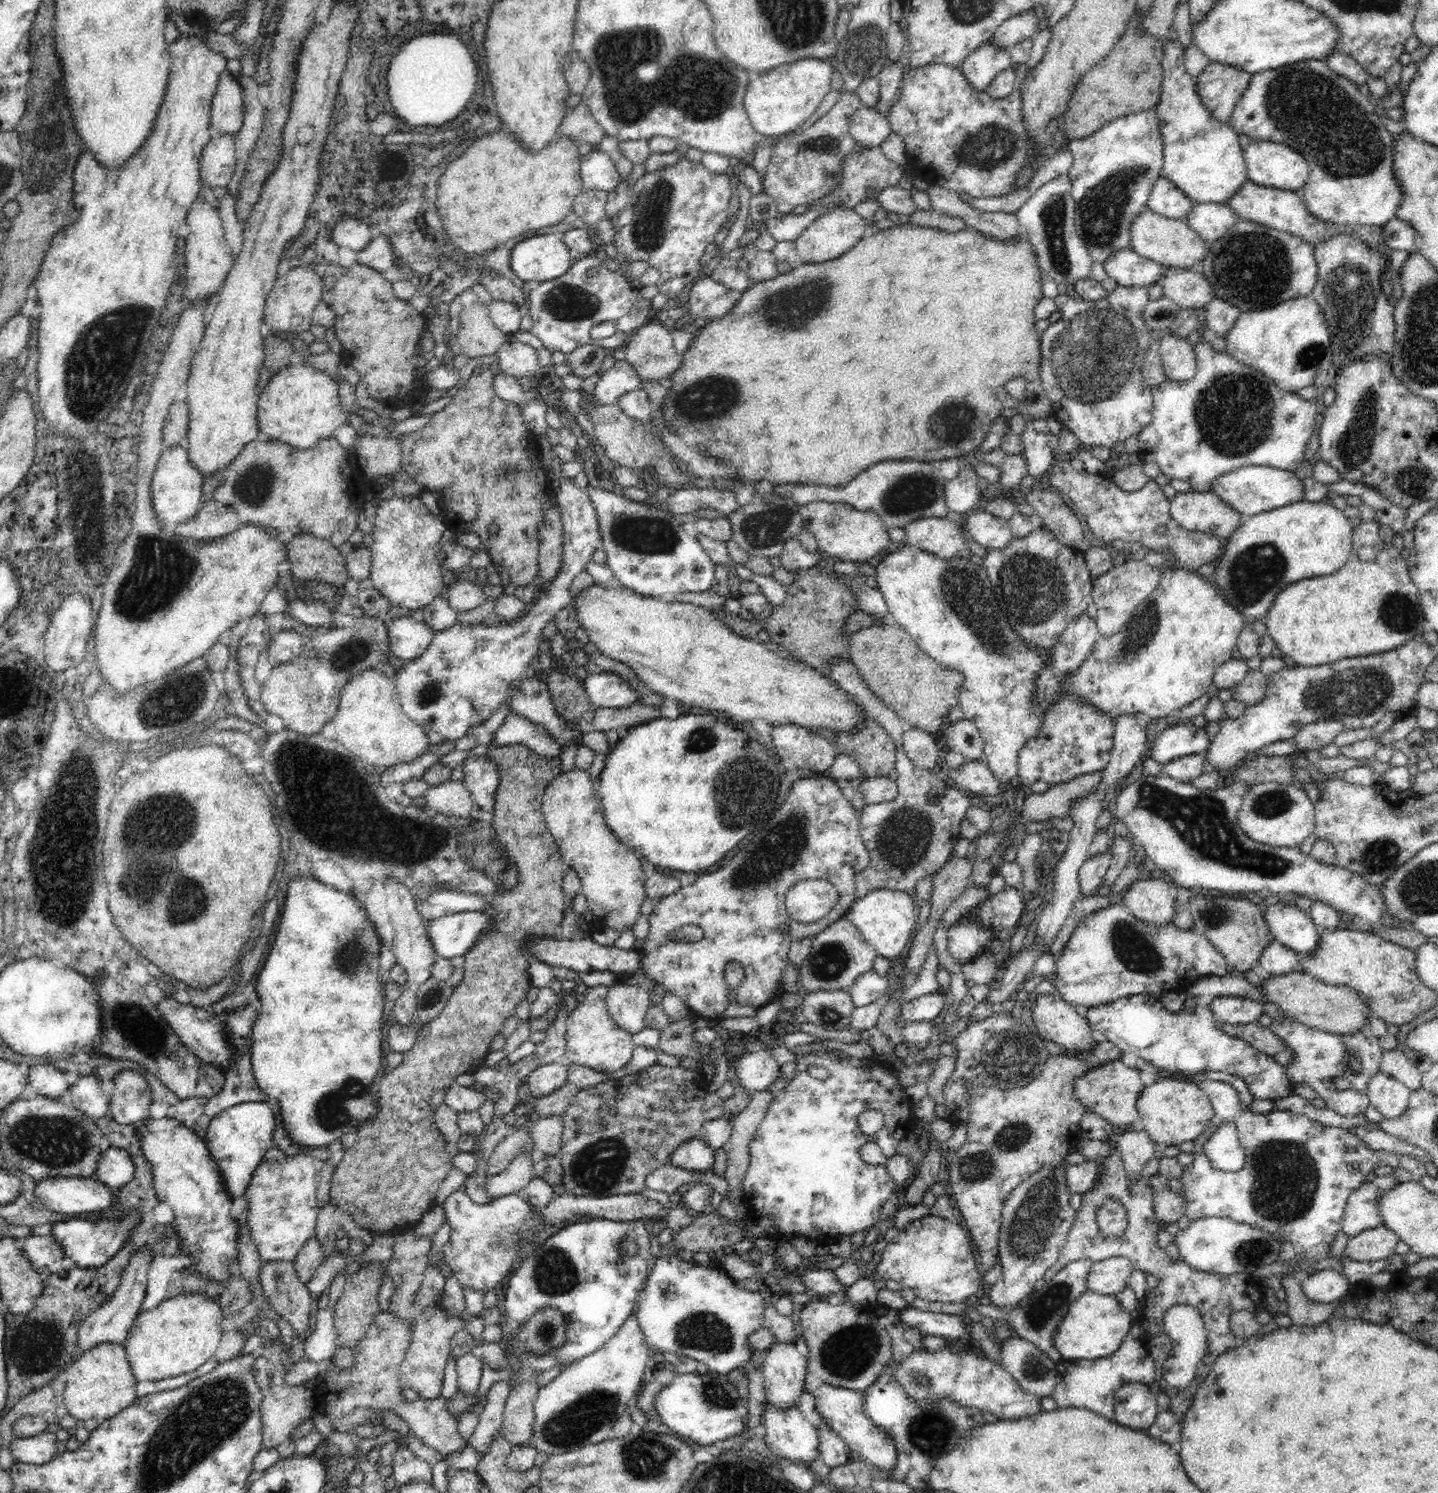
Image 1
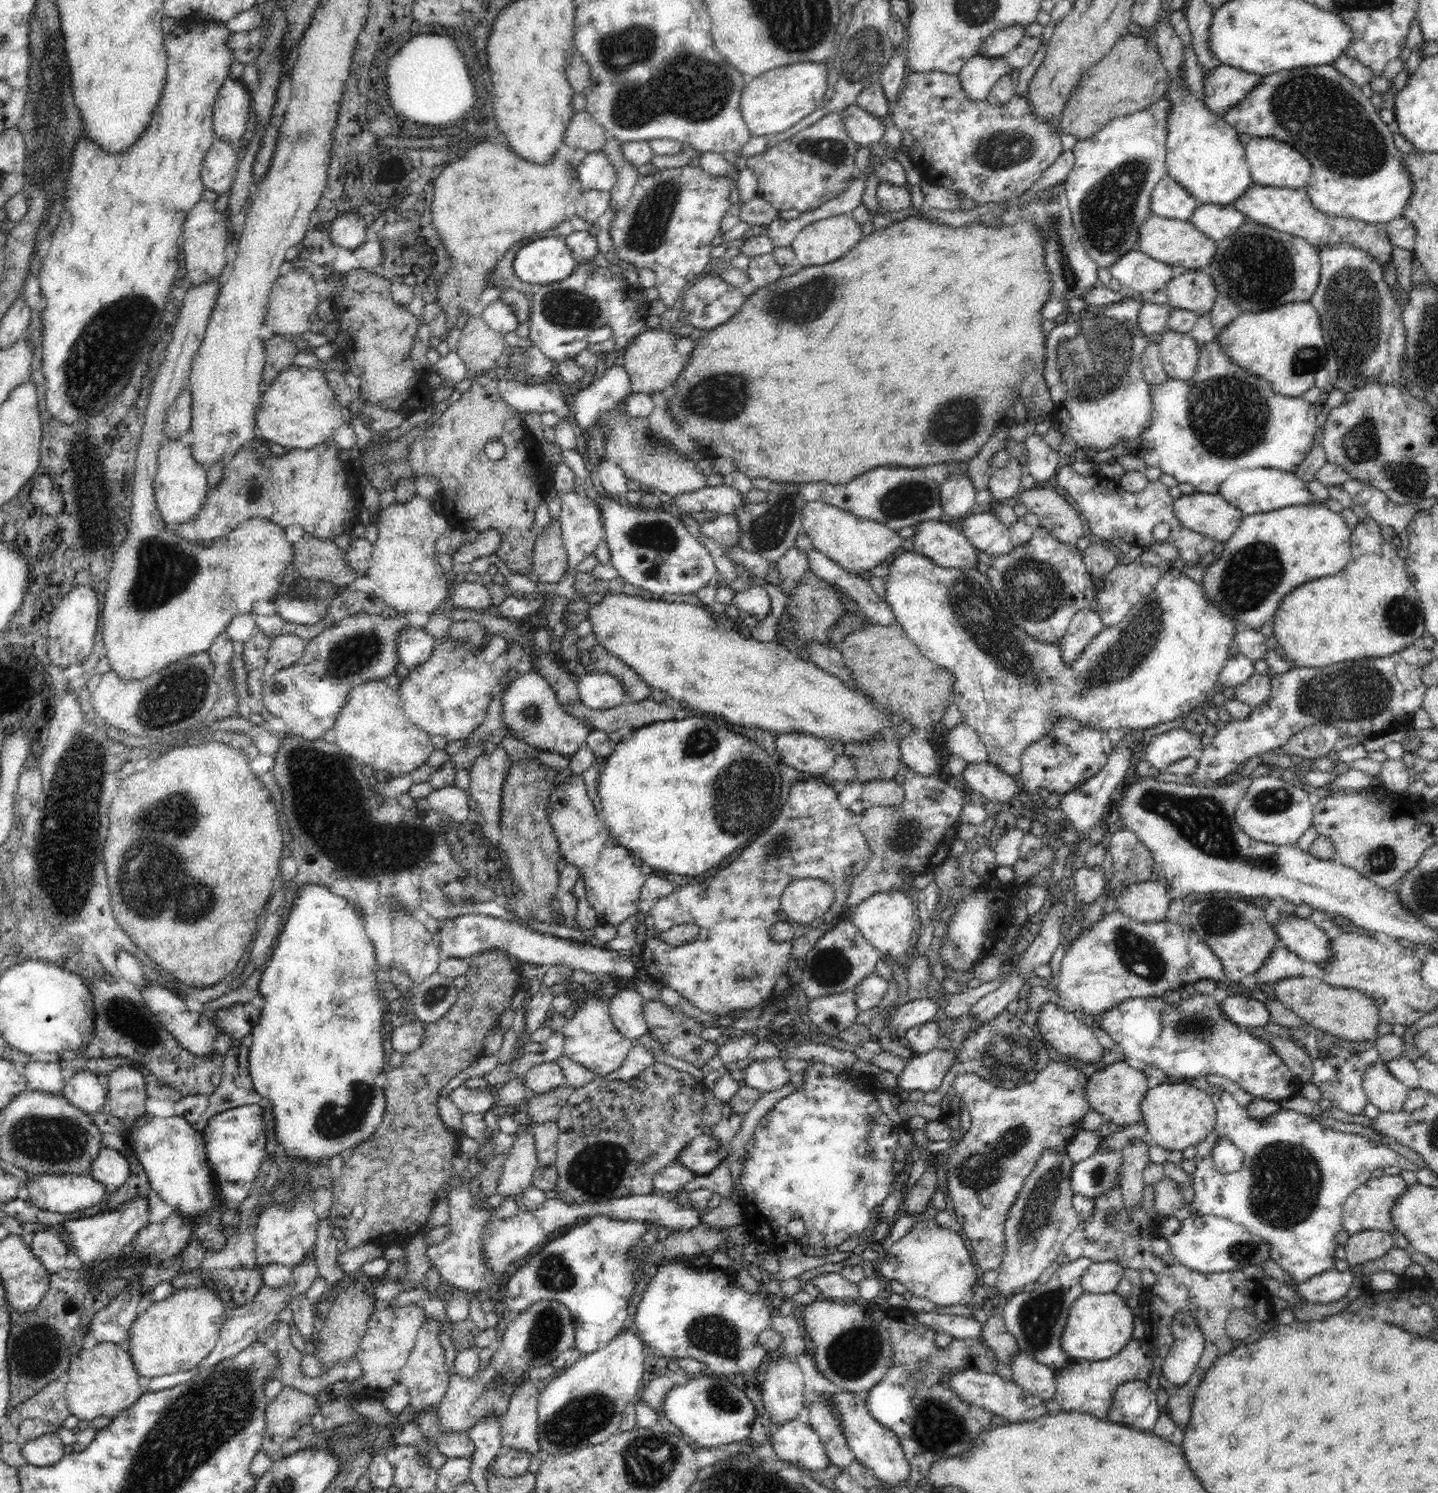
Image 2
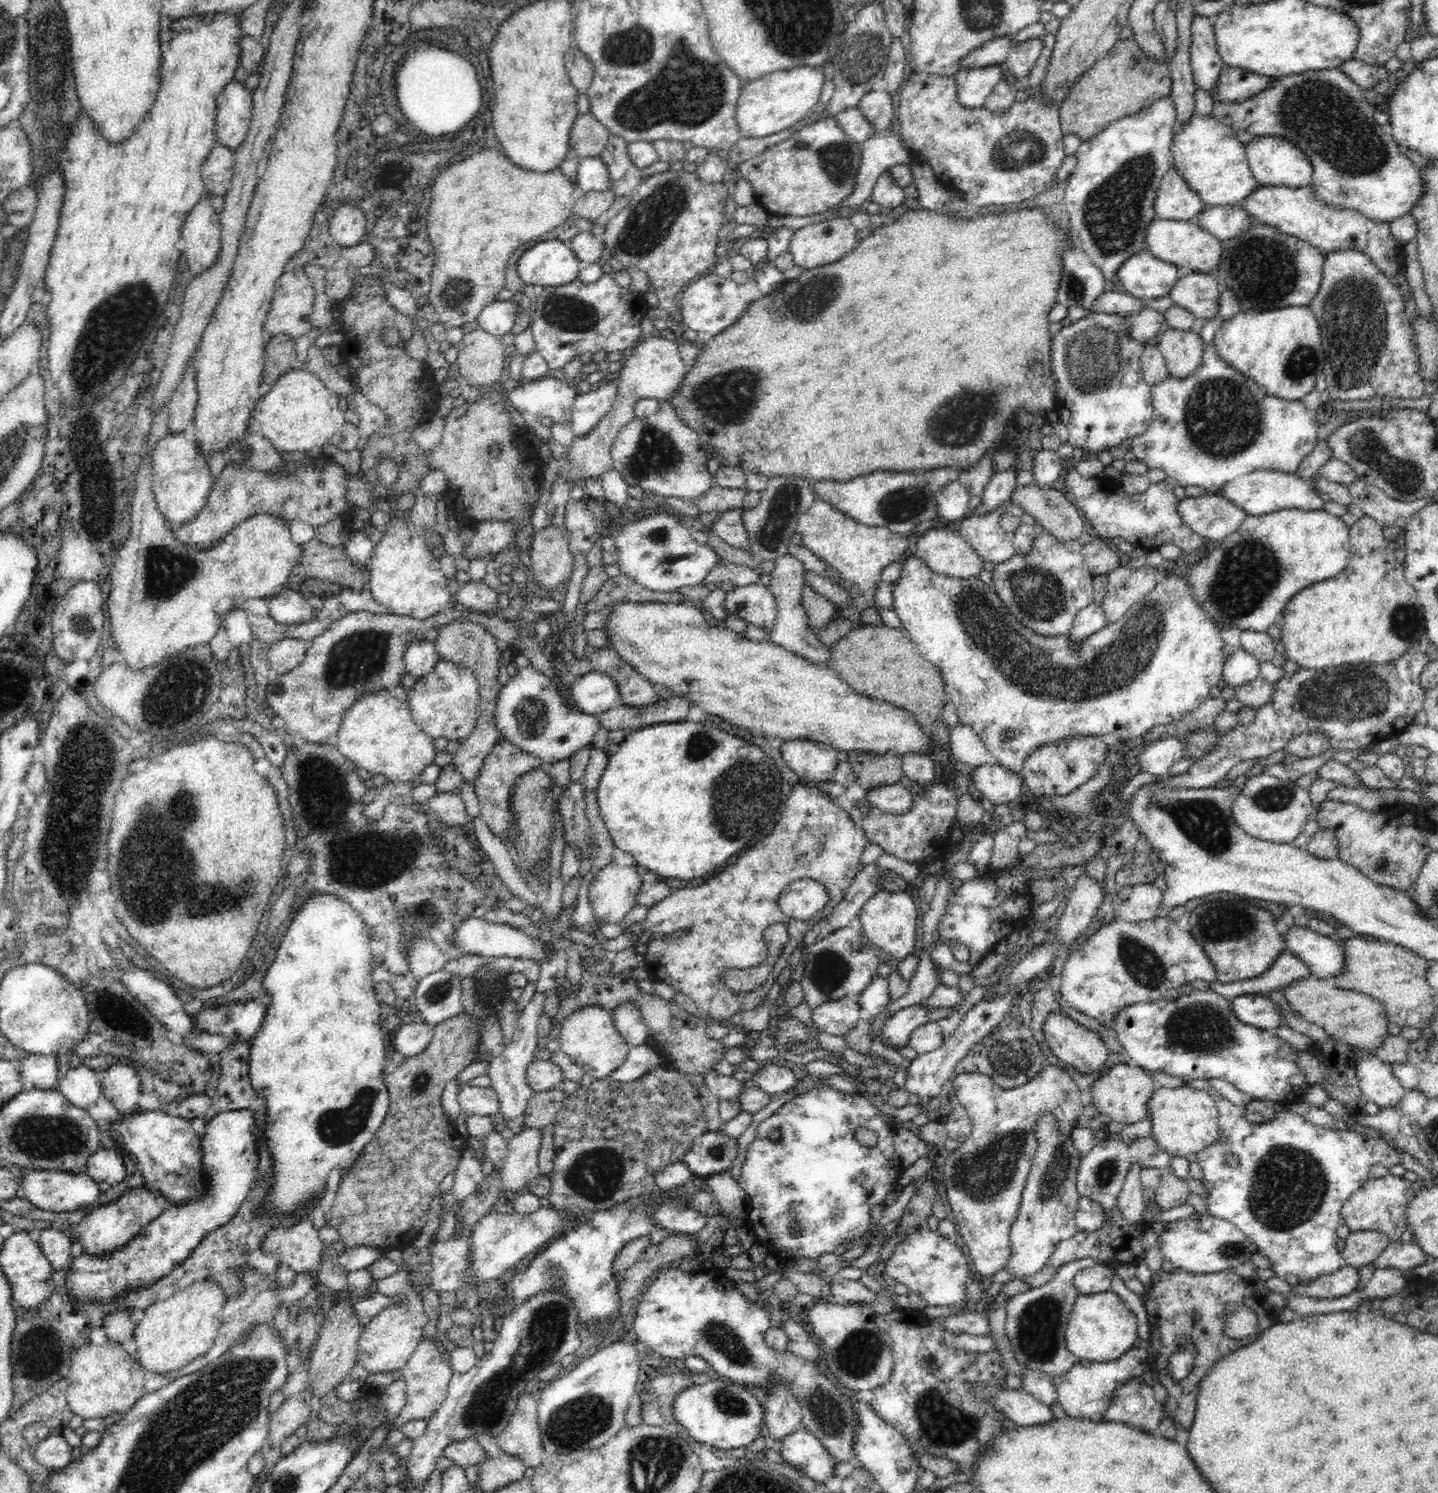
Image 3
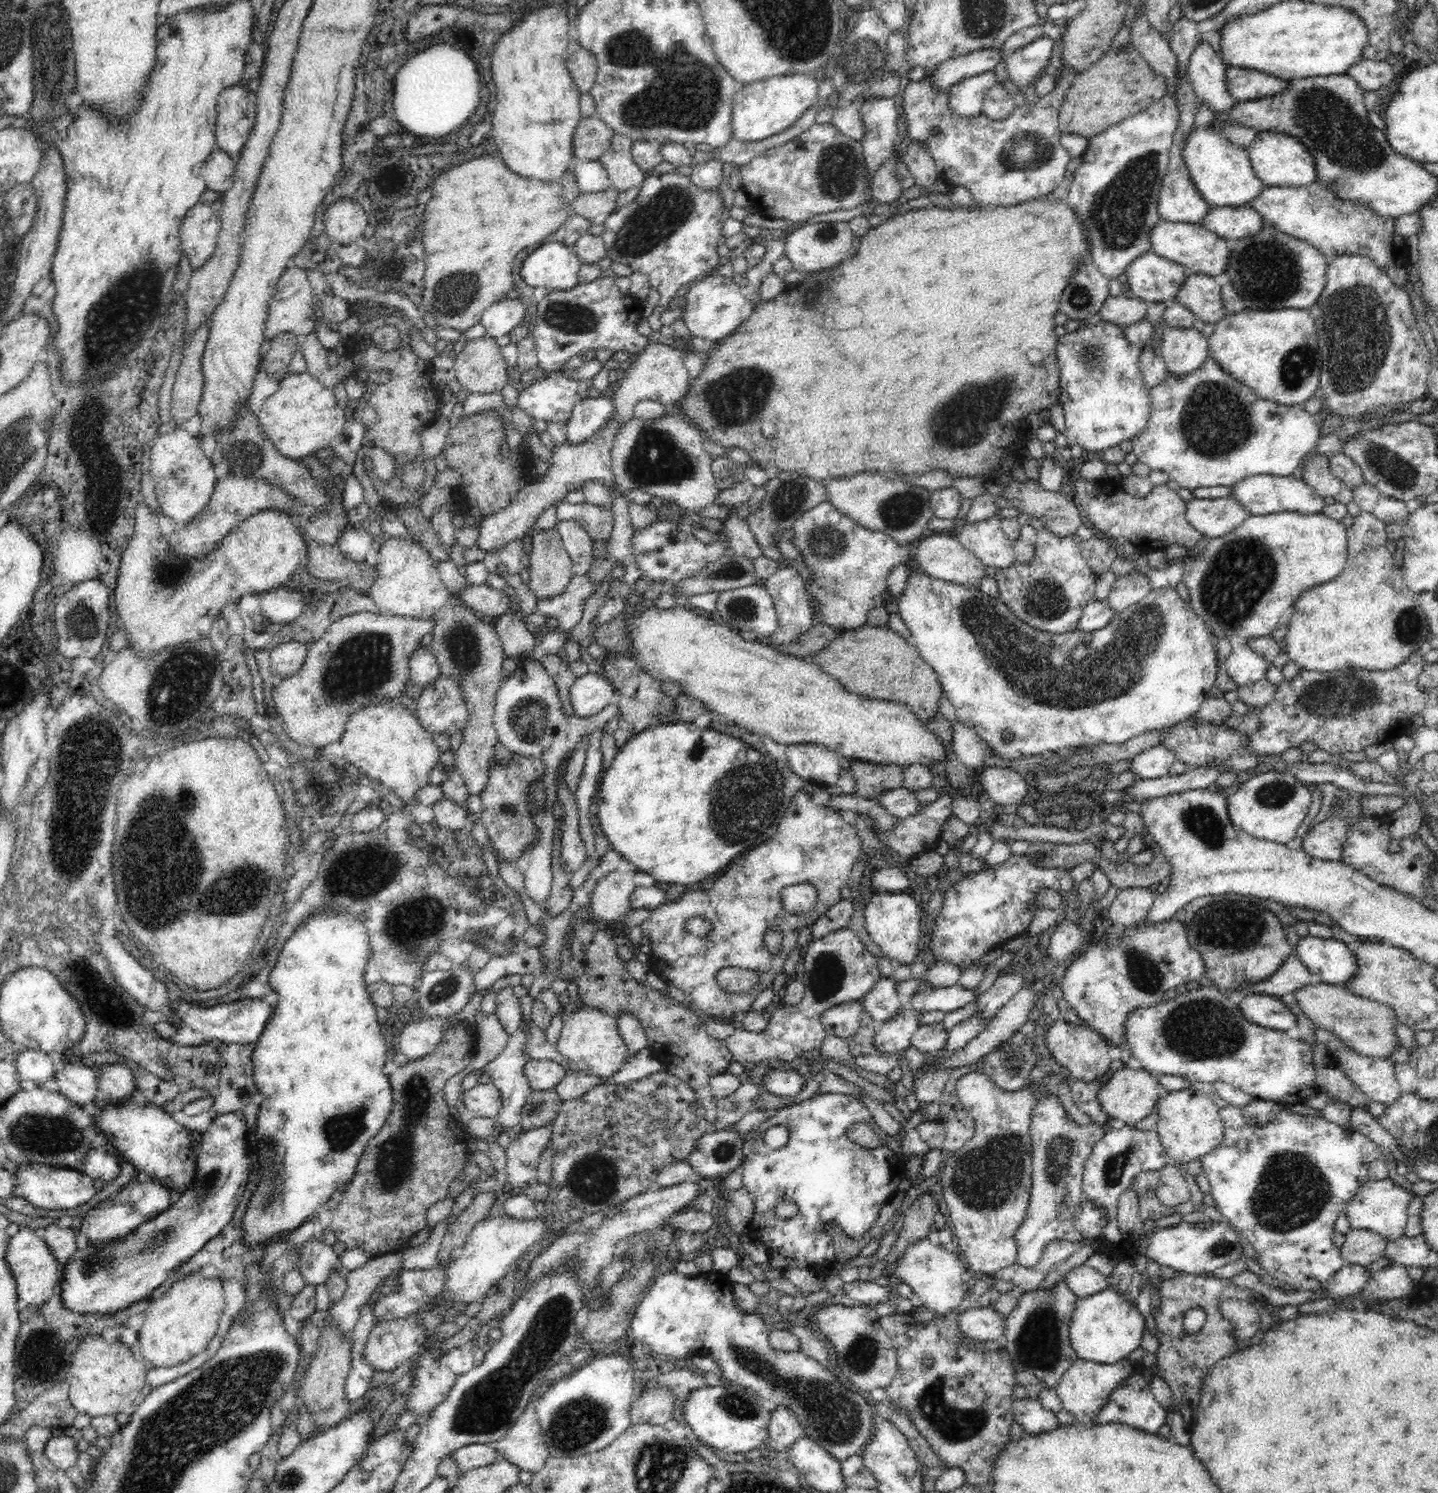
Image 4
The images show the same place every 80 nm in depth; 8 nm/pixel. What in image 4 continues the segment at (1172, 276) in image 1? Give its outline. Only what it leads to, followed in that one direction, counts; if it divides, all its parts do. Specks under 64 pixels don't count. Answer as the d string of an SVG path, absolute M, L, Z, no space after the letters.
M1195 273L1186 277L1174 301L1185 306L1196 319L1217 323L1226 316L1221 286L1212 276Z

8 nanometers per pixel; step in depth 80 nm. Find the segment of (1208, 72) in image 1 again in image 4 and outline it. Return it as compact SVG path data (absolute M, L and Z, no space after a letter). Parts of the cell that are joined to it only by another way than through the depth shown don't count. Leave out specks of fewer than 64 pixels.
M1229 67L1225 80L1228 92L1237 102L1256 100L1284 92L1288 81L1248 68Z

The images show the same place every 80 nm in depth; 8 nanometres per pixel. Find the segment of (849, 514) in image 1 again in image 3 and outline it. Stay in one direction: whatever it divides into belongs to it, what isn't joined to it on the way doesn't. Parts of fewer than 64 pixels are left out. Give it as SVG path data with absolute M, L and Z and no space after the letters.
M818 500L799 517L797 524L796 532L802 535L803 546L808 551L814 552L816 557L824 560L828 567L838 571L840 582L836 583L853 596L849 607L836 608L836 619L849 620L854 627L858 627L861 625L860 610L872 607L876 602L874 596L876 584L881 580L880 574L883 568L892 562L901 563L911 552L913 539L897 535L884 527L871 528L859 524L834 506Z

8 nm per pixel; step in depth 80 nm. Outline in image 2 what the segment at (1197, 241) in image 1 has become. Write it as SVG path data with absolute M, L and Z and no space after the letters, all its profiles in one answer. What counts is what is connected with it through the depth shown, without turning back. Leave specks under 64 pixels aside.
M1150 213L1138 231L1139 250L1150 258L1173 266L1190 270L1204 270L1216 252L1216 241L1208 238L1188 220L1172 220Z

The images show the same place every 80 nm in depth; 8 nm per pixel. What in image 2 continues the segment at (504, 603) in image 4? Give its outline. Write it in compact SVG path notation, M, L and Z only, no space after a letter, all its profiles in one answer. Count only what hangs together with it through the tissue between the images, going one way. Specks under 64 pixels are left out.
M463 581L453 583L449 589L448 605L453 608L476 610L480 612L492 610L492 601L484 583Z

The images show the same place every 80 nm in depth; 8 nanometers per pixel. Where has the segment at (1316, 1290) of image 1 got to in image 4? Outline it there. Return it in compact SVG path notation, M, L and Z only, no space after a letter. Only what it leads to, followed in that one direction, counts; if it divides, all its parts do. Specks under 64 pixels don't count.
M1345 1263L1330 1280L1321 1284L1321 1289L1330 1297L1355 1295L1366 1286L1371 1274L1366 1266Z

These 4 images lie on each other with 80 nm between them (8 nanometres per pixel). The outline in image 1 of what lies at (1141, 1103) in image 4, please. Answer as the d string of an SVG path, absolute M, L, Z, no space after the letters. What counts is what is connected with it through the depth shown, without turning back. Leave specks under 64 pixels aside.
M1121 1059L1108 1061L1106 1064L1090 1067L1084 1075L1079 1076L1073 1084L1073 1096L1076 1100L1084 1104L1086 1113L1094 1113L1100 1116L1114 1132L1128 1129L1128 1124L1132 1124L1140 1113L1136 1104L1140 1092L1145 1087L1139 1070L1130 1068L1122 1063Z

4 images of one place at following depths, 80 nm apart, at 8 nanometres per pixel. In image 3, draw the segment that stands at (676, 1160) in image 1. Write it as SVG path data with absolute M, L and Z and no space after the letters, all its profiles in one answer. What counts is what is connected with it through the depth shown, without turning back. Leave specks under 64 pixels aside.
M706 1131L692 1143L682 1161L696 1176L711 1177L730 1170L737 1150L736 1138L719 1131Z

